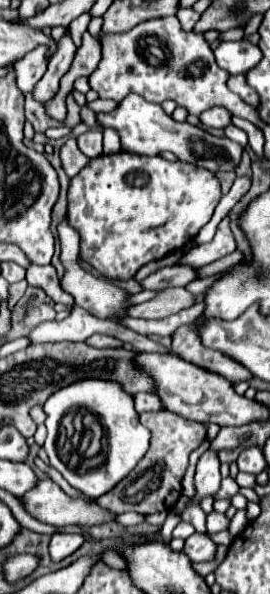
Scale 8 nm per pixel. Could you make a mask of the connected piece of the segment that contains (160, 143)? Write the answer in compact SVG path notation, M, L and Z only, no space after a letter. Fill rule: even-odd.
M138 94L126 96L120 102L120 106L110 114L98 114L98 120L100 120L102 128L118 130L120 140L122 140L122 150L126 150L126 152L136 152L136 154L144 154L144 156L158 156L160 152L168 150L178 160L198 164L214 174L236 170L236 166L242 160L242 152L244 152L244 148L240 144L234 144L228 138L216 138L216 136L212 136L212 134L204 132L202 128L192 126L188 122L174 122L170 116L166 116L162 106L142 100L142 96L138 96Z

